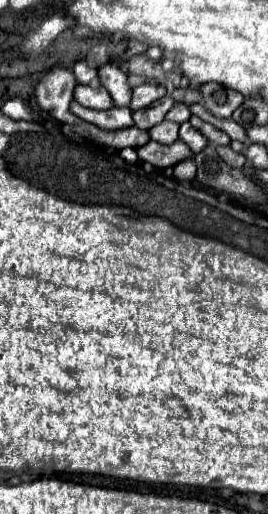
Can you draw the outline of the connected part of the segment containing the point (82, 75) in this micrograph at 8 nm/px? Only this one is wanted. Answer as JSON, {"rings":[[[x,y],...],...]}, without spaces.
{"rings":[[[76,61],[76,65],[74,65],[74,75],[76,75],[78,83],[90,85],[90,83],[98,77],[98,71],[96,71],[94,67],[88,67],[86,61]]]}

